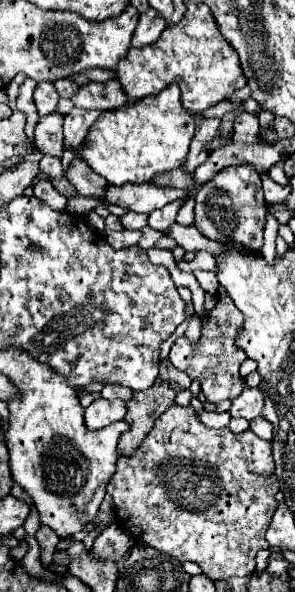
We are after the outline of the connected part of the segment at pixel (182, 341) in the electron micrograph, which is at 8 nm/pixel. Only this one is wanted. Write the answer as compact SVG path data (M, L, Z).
M220 299L216 309L210 311L210 321L202 329L200 345L192 345L186 337L178 337L176 343L170 349L170 361L176 369L186 371L190 379L202 381L202 391L208 401L220 403L224 399L234 401L242 389L244 389L244 379L240 377L238 369L242 361L246 359L246 353L236 347L236 335L240 333L240 327L244 323L244 315L234 307L230 299Z

